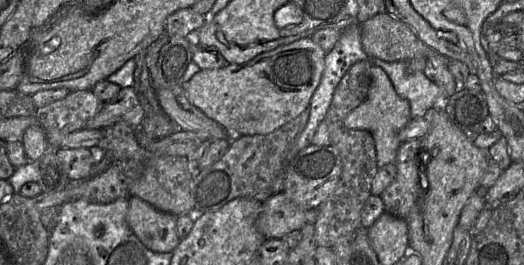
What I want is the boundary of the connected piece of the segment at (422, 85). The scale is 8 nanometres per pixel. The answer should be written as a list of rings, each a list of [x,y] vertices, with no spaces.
[[[377,58],[369,61],[382,68],[397,94],[408,100],[411,118],[422,117],[428,109],[440,107],[444,102],[446,95],[443,89],[430,80],[424,71],[407,72],[407,61],[387,62]]]

